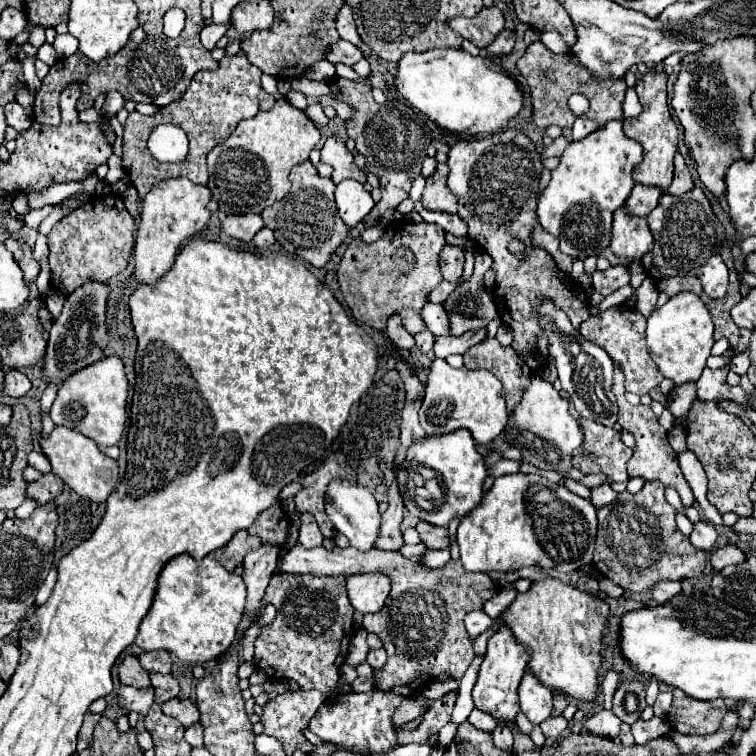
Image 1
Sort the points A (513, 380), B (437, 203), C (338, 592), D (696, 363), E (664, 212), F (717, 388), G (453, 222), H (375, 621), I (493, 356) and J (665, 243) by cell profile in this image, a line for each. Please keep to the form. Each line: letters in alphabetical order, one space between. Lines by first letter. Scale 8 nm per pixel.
A I
B
C
D
E J
F
G
H

